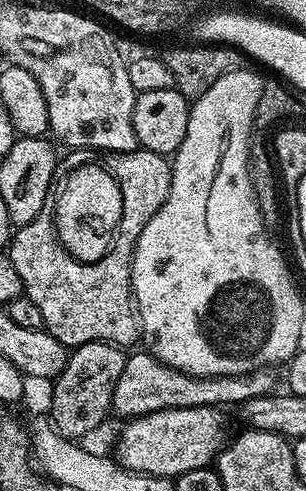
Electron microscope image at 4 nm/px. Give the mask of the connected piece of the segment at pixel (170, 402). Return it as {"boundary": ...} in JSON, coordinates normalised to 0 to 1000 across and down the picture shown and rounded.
{"boundary":[[[454,713],[428,719],[444,723],[412,725],[395,768],[369,792],[363,825],[379,847],[389,843],[451,849],[503,837],[618,833],[621,829],[729,833],[739,821],[778,825],[827,809],[882,804],[902,794],[899,772],[873,752],[837,752],[797,764],[624,764],[614,756],[582,756],[539,743],[516,727],[477,713]]]}

